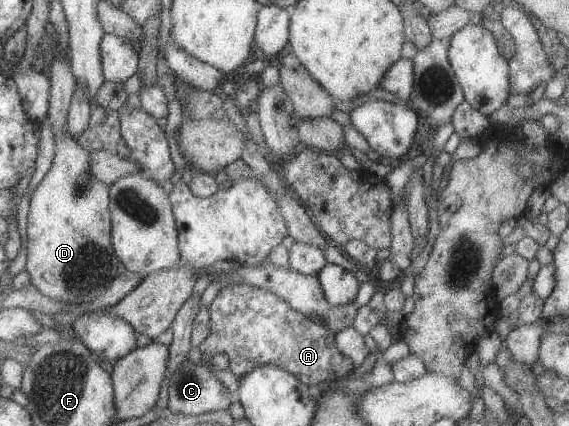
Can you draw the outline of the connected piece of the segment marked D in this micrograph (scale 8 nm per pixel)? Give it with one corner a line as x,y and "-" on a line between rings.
51,22
47,23
45,26
45,32
49,33
52,36
52,58
51,63
47,65
45,69
45,73
49,77
51,81
50,88
50,107
48,112
48,117
52,122
52,132
54,133
54,140
56,142
55,146
55,156
52,160
52,165
48,172
45,174
39,185
32,192
30,196
30,211
28,212
28,245
26,250
28,253
26,254
26,265
25,270
28,272
29,281
37,287
38,291
41,291
45,296
55,299
57,301
61,301
62,303
66,303
67,305
76,305
77,307
83,303
93,302
98,296
101,296
103,290
107,290
109,286
111,286
112,280
117,278
119,272
117,271
117,266
119,266
120,260
118,256
115,254
114,246
112,245
112,216
110,215
110,190
109,185
104,182
98,181
94,179
90,174
90,153
88,153
73,137
68,134
67,128
67,117
68,110
72,101
73,93
76,91
76,78
72,71
72,66
70,63
70,57
66,57
64,52
62,51
62,46
59,42
59,37
56,31
56,28
51,24

